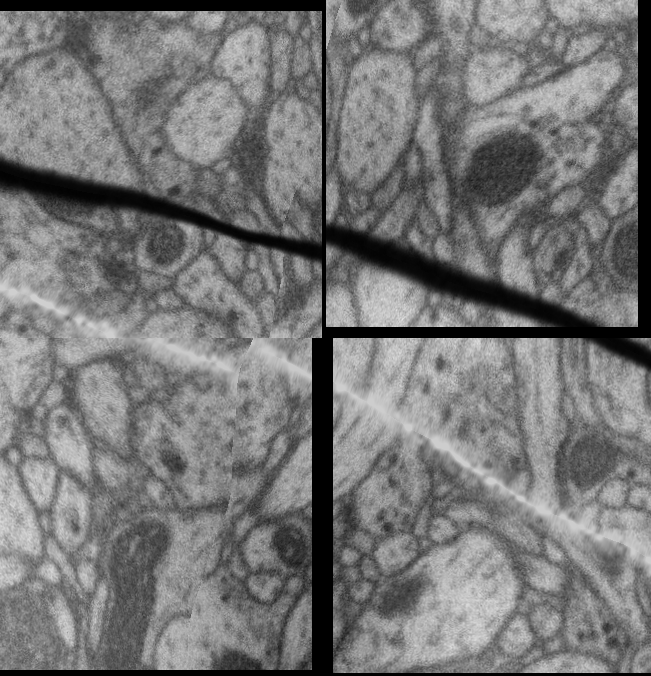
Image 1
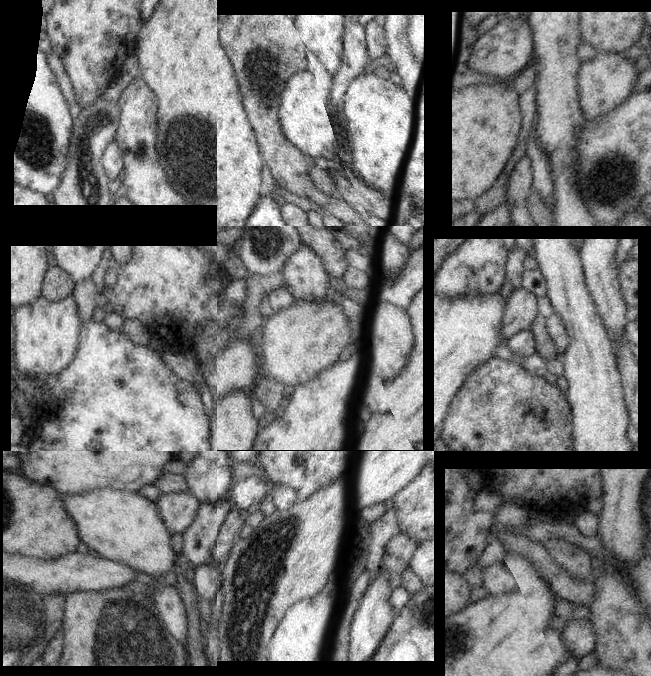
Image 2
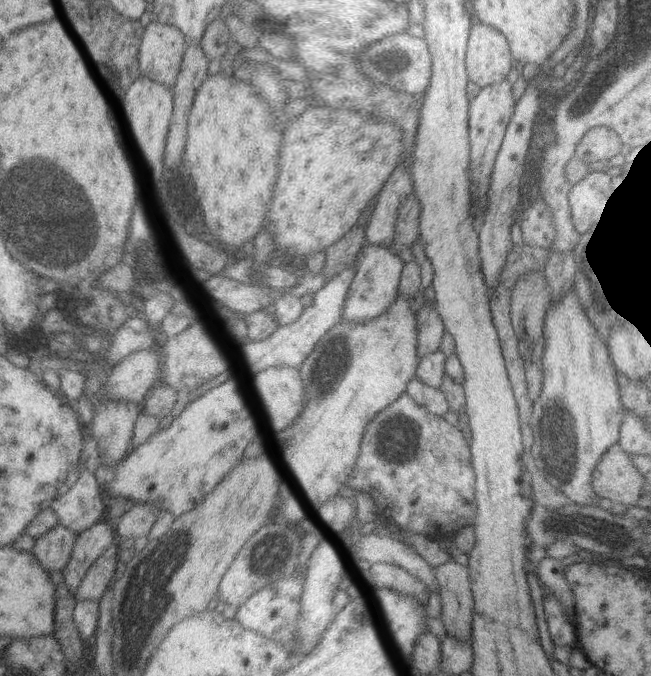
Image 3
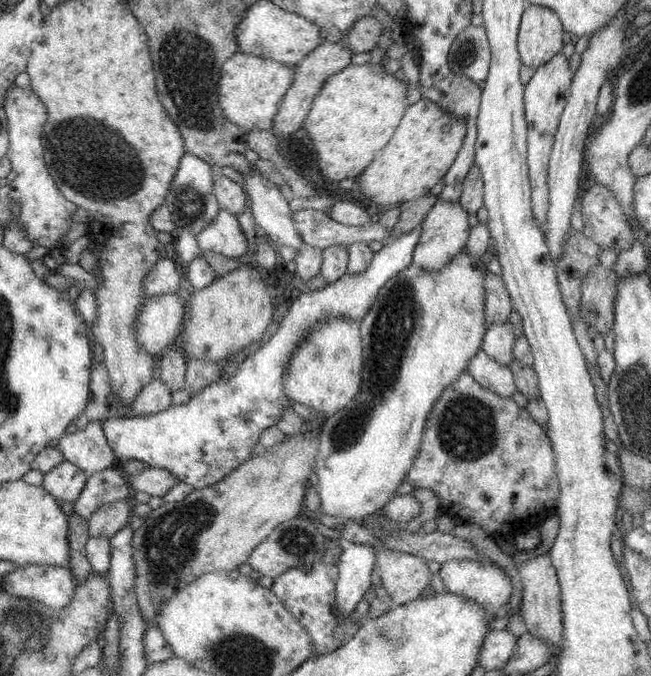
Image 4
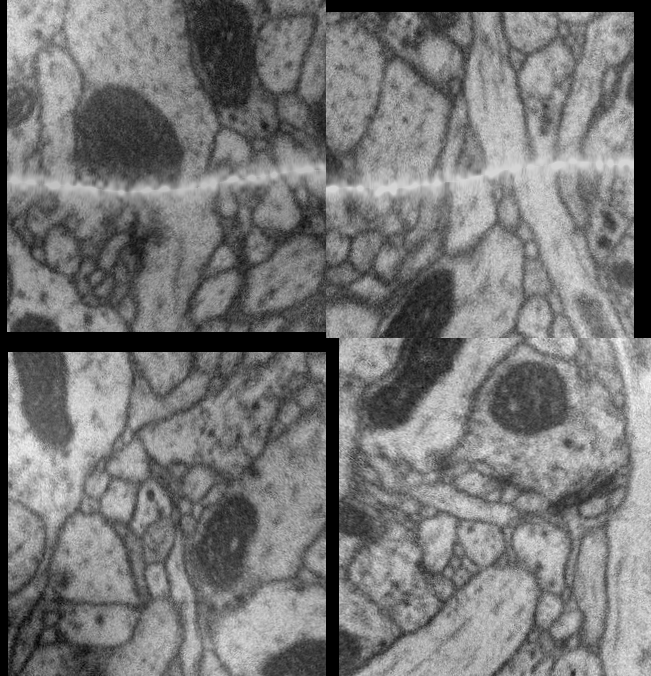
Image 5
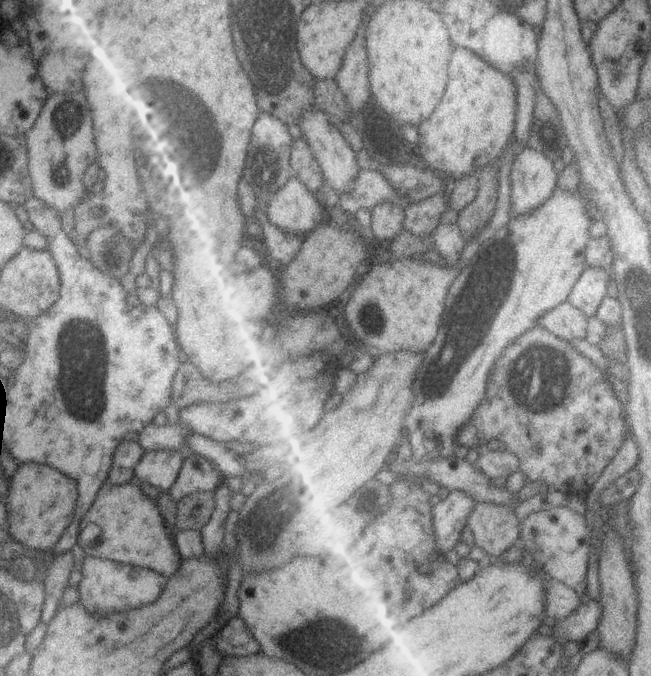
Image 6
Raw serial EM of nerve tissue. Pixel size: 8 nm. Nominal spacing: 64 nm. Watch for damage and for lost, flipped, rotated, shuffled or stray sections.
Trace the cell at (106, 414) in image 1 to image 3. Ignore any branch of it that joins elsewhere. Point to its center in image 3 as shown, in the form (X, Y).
(63, 190)

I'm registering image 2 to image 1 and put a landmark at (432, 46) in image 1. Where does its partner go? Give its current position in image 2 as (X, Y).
(537, 63)

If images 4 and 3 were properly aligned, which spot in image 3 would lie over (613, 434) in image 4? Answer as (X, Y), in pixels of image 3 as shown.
(532, 463)

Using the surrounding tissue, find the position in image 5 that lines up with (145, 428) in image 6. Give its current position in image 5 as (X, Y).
(105, 455)

